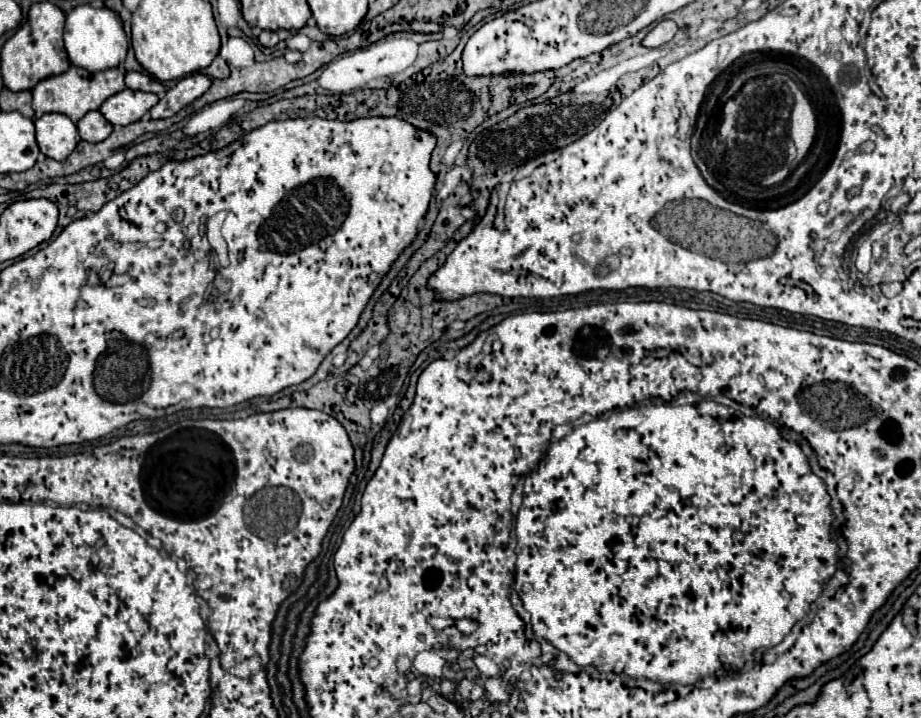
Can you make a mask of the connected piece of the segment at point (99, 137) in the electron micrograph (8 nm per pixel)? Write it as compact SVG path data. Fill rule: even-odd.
M95 110L95 112L87 112L77 122L77 130L79 130L79 136L87 142L103 142L111 134L113 124L109 124L105 116L99 110Z

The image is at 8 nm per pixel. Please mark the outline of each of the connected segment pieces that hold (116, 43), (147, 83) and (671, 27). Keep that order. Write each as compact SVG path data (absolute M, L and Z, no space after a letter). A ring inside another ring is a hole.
M89 4L73 8L65 24L65 50L73 66L83 66L85 70L109 70L123 64L129 42L123 30L121 18L109 8L93 8Z
M127 72L127 74L125 74L125 84L127 84L127 88L131 88L131 90L153 92L153 94L163 92L163 84L161 84L159 80L155 80L153 76L143 74L143 72Z
M661 20L661 22L647 34L647 38L643 40L643 44L645 44L647 48L657 48L657 46L669 42L669 40L675 36L675 32L677 32L677 24L675 24L673 20Z

